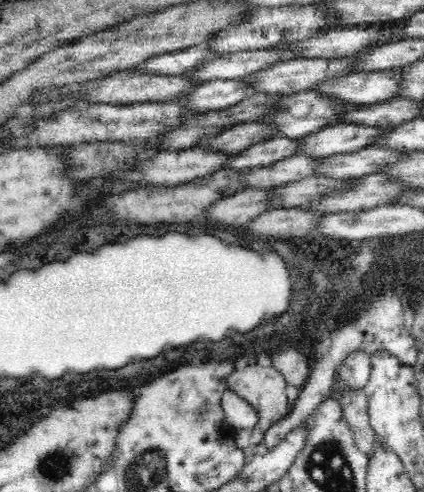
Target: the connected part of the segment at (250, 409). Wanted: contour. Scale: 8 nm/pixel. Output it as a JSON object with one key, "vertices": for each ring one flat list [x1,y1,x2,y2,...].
{"vertices":[[229,388,223,393,221,404,227,425,233,431,253,429,259,423,259,413,255,407]]}

